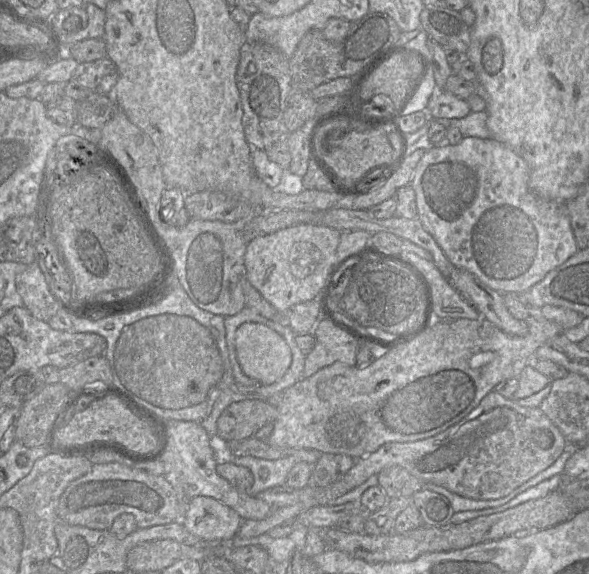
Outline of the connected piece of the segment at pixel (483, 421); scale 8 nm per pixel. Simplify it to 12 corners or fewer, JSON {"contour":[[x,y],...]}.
{"contour":[[496,389],[445,431],[389,442],[326,487],[243,520],[252,538],[390,466],[502,498],[570,445],[540,406]]}

